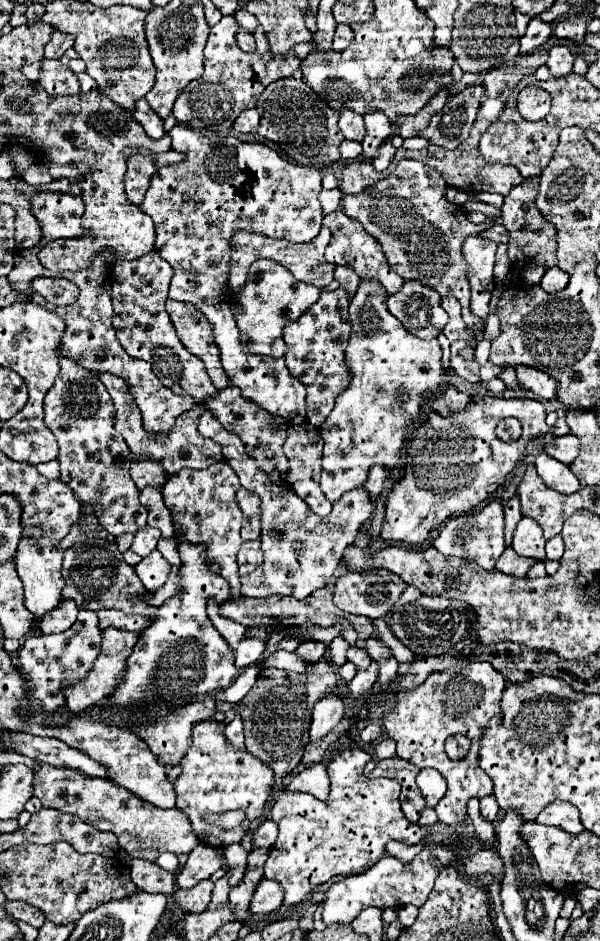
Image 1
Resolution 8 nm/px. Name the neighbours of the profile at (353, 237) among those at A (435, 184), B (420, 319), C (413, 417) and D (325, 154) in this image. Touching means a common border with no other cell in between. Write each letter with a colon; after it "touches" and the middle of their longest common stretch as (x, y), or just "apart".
A: touches (375, 240)
B: touches (398, 289)
C: touches (379, 284)
D: apart

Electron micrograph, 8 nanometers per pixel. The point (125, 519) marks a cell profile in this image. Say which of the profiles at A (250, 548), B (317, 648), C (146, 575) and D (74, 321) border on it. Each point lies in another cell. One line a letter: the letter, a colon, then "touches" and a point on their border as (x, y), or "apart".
A: apart
B: apart
C: apart
D: touches (78, 362)

